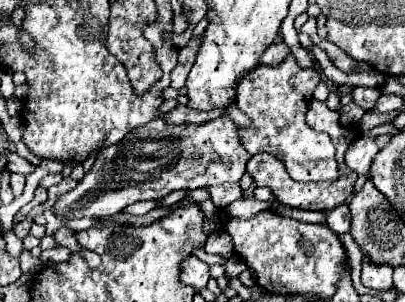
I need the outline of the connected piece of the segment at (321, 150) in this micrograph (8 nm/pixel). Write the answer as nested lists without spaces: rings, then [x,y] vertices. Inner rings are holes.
[[[288,55],[280,65],[260,65],[248,73],[236,89],[236,105],[244,111],[252,125],[250,129],[238,129],[240,143],[250,155],[272,153],[284,161],[288,175],[294,181],[334,181],[338,167],[334,159],[334,145],[326,133],[316,133],[304,121],[312,93],[320,83],[318,69],[302,69],[294,55]]]

